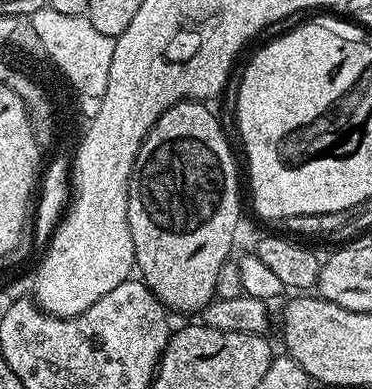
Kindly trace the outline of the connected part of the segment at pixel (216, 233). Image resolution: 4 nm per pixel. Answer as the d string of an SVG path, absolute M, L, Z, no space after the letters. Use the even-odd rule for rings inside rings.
M181 101L160 119L148 131L144 143L138 149L134 170L130 176L130 190L128 191L128 227L132 231L132 247L134 248L134 264L141 280L146 282L150 290L158 296L158 300L166 306L167 310L178 313L194 313L206 308L211 301L215 300L216 275L220 275L220 267L231 260L230 248L234 245L234 236L238 233L238 165L234 162L234 153L230 150L230 141L226 138L226 133L222 130L222 125L218 122L216 114L210 110L209 104L200 101Z

